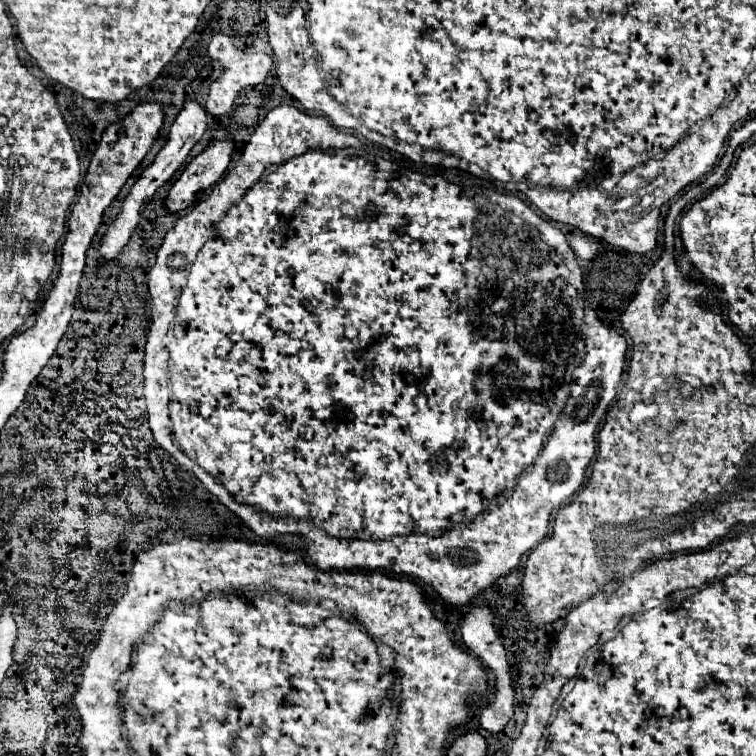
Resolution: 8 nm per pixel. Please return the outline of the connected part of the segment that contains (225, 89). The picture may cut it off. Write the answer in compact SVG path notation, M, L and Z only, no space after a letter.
M221 32L212 37L207 50L210 58L222 64L222 76L210 84L204 105L205 110L217 118L232 111L234 98L238 97L242 88L264 84L272 71L272 58L268 54L246 54L232 44L228 35Z

